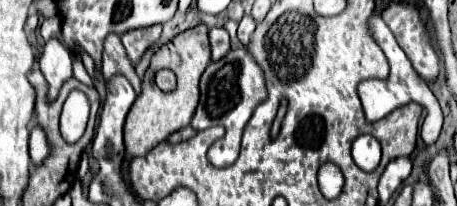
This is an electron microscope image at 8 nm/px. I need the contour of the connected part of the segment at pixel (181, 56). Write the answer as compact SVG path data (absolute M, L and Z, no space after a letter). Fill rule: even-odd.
M199 24L191 30L181 32L179 36L175 36L171 42L167 42L165 46L161 46L153 54L151 66L145 72L143 90L137 96L135 104L131 106L131 112L129 112L127 122L125 122L125 150L131 156L147 154L159 142L167 140L173 132L177 132L177 130L191 124L191 118L193 118L197 102L199 102L199 78L205 72L205 68L211 64L207 32L209 32L209 28L205 24ZM161 68L171 68L175 72L177 88L173 92L163 92L153 82L155 72L161 70Z

